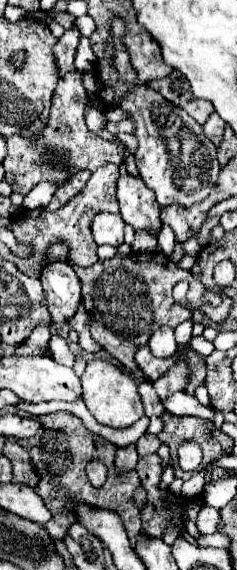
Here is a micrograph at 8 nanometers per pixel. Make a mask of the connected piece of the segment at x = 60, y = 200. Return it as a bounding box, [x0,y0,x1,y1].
[45,170,89,212]

